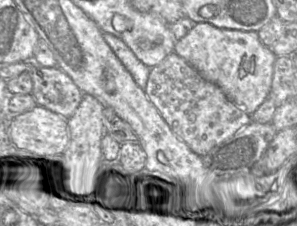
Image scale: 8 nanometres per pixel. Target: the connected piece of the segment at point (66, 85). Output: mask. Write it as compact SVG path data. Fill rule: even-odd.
M33 64L30 74L36 103L67 120L72 117L84 95L73 80L58 67L37 64Z

